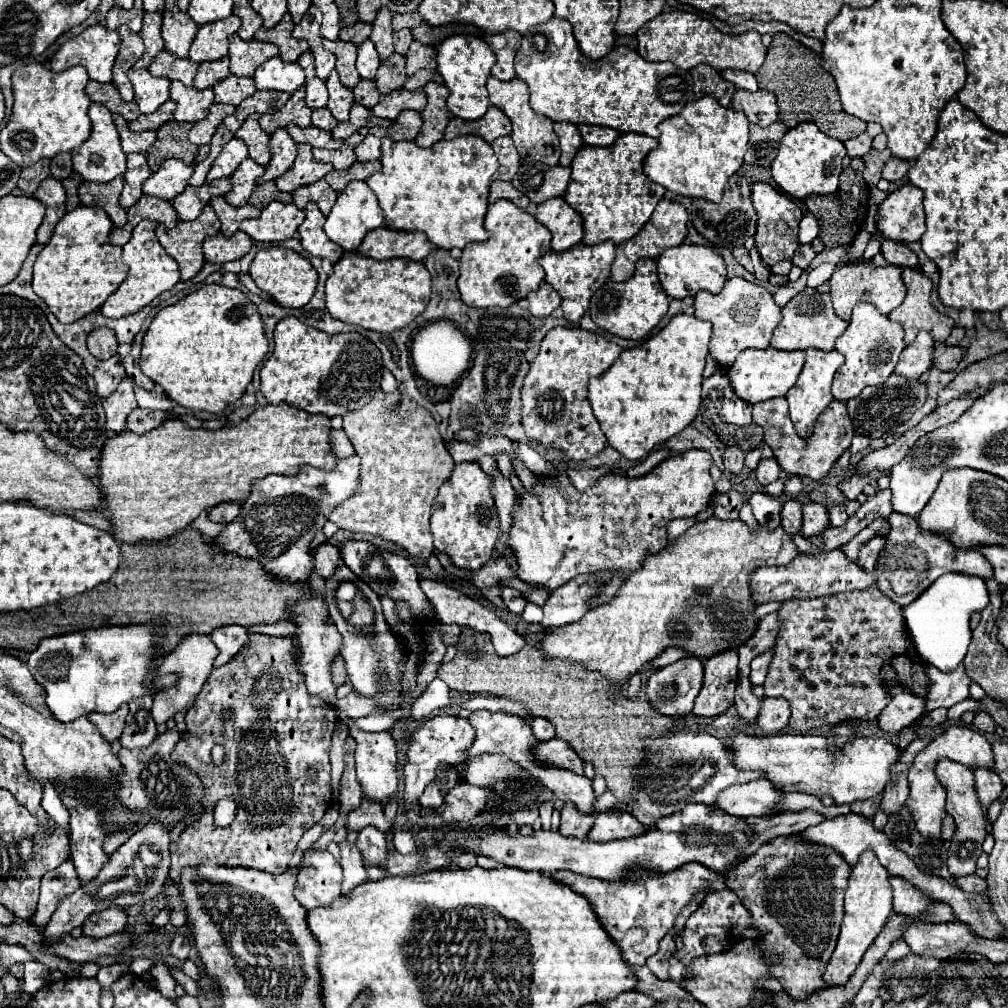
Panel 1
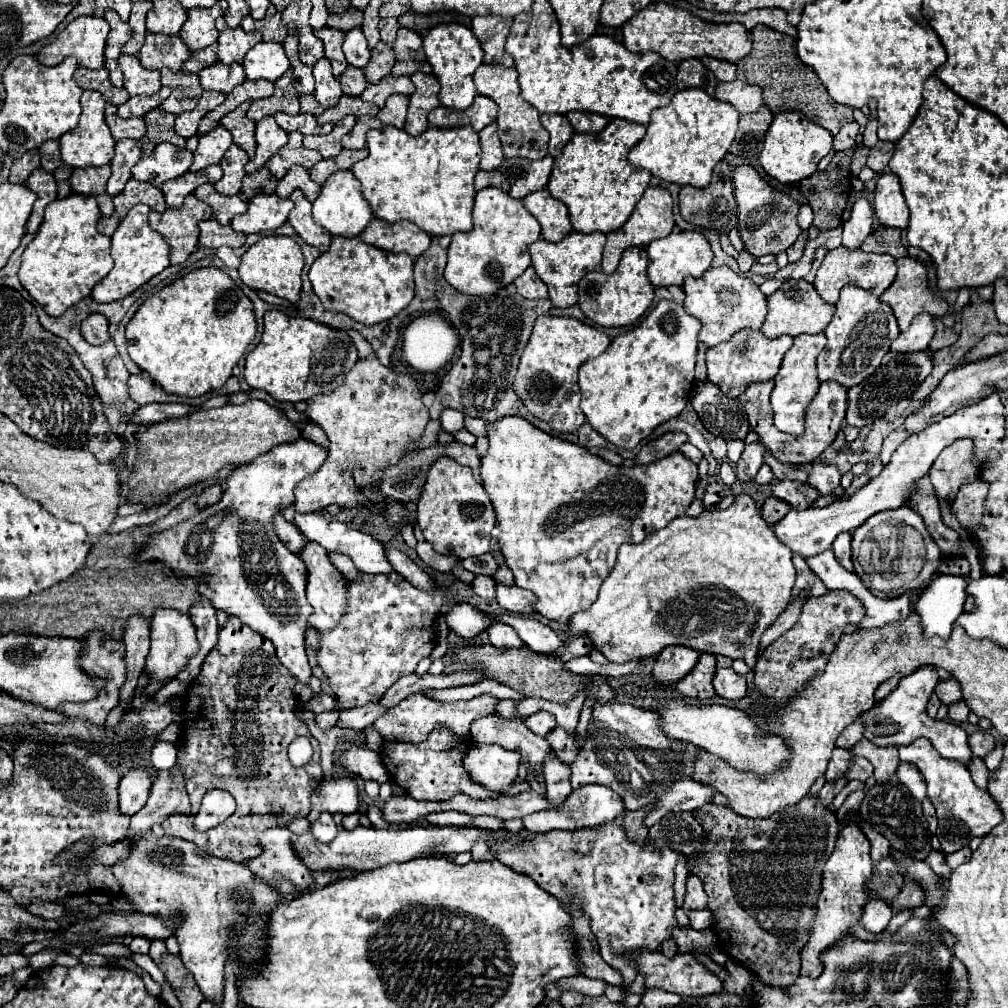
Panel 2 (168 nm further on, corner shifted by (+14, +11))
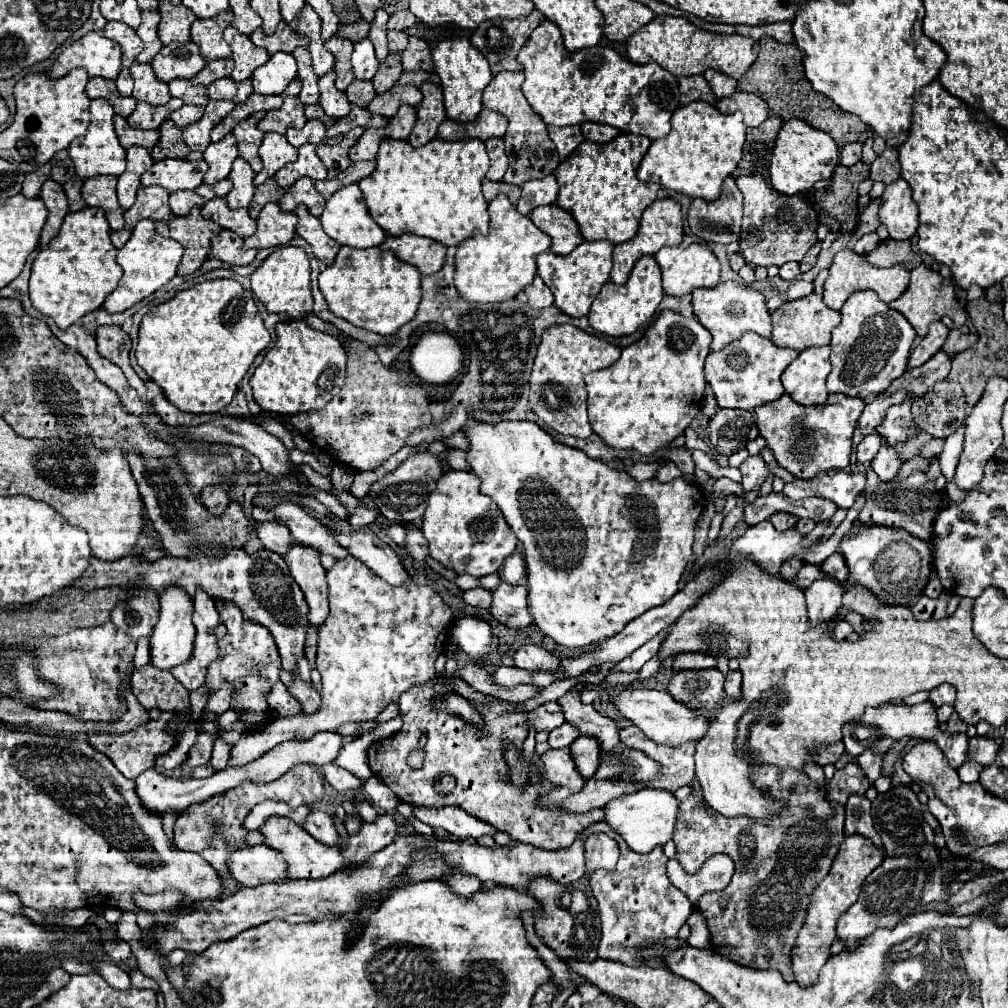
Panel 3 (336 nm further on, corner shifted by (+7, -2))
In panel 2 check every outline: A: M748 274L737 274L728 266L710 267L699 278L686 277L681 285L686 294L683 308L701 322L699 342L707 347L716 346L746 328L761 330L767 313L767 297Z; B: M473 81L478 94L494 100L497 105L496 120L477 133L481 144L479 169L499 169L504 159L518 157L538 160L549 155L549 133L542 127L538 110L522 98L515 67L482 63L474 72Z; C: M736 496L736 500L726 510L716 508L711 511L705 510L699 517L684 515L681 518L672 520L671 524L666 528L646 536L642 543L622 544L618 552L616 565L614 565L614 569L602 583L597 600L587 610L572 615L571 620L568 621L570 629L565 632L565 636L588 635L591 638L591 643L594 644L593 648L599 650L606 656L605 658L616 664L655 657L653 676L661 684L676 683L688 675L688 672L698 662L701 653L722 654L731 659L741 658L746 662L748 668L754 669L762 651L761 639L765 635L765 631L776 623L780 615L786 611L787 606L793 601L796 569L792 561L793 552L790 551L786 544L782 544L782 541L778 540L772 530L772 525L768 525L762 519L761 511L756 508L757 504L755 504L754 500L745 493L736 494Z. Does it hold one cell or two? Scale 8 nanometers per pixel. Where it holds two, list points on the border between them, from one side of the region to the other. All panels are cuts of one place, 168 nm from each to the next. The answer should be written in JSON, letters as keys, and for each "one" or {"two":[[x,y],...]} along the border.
{"A":"one","B":{"two":[[495,120],[496,133],[502,155],[505,158]]},"C":{"two":[[700,653],[693,647],[671,644],[655,657]]}}

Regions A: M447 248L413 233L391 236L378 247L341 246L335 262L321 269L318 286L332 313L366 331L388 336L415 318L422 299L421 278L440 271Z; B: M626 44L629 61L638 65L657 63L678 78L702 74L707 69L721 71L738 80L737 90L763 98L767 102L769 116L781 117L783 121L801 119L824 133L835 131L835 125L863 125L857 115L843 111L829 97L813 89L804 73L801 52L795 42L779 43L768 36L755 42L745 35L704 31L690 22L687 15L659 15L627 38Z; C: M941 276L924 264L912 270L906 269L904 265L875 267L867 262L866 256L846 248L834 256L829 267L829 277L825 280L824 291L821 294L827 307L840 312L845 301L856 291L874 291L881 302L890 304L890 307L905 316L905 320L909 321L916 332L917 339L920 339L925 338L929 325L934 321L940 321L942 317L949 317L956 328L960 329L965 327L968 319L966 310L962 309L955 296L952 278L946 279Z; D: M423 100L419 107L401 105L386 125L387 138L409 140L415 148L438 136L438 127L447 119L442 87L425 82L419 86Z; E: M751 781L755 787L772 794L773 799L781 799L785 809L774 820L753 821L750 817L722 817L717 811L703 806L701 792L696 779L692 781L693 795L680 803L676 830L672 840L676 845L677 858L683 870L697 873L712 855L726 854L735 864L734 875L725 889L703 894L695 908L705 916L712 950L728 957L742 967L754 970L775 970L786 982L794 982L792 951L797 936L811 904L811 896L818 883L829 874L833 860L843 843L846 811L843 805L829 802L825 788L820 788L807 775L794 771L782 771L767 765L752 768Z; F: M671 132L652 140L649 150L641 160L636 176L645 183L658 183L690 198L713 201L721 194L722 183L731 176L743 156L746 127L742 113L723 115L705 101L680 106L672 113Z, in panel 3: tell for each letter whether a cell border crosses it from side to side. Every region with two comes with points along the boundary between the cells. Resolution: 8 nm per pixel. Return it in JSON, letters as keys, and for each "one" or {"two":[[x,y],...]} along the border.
{"A":{"two":[[378,247],[391,251],[399,259],[412,264],[421,276]]},"B":{"two":[[758,42],[756,58],[737,79]]},"C":{"two":[[910,270],[907,286],[899,296],[889,303]]},"D":{"two":[[416,108],[415,122],[408,139]]},"E":"one","F":"one"}

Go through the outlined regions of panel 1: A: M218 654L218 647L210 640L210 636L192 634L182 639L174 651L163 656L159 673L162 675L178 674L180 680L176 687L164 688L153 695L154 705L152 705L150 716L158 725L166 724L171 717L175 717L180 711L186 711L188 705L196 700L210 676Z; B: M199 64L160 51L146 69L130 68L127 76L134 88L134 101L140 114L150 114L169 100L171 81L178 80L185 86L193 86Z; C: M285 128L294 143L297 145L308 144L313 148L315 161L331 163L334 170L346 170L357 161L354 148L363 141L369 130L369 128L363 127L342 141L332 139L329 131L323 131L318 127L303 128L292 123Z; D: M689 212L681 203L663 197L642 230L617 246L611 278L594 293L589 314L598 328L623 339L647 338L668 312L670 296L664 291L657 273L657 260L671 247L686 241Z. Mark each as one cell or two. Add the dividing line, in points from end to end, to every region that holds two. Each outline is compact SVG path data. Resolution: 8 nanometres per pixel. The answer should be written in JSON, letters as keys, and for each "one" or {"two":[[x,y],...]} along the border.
{"A":"one","B":{"two":[[147,67],[154,76],[165,76],[170,82]]},"C":{"two":[[343,141],[338,148],[334,149],[313,148]]},"D":{"two":[[656,260],[642,257],[626,280],[610,279]]}}

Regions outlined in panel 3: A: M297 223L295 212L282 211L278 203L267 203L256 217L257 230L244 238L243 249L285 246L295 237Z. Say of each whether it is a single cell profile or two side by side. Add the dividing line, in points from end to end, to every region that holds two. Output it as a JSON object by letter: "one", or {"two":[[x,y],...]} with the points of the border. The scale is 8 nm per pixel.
{"A":"one"}

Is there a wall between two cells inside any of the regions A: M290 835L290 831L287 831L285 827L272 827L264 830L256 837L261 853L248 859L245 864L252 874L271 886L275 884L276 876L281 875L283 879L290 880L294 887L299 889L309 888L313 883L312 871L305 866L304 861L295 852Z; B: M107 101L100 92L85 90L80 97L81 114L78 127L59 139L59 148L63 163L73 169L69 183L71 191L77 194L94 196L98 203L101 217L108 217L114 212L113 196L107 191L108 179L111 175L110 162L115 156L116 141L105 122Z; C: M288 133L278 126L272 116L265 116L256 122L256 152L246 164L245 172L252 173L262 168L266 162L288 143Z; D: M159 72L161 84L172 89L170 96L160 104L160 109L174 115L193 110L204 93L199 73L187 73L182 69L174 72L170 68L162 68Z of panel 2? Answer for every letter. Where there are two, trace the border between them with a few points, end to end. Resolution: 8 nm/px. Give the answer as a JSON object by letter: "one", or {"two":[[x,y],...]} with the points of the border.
{"A":"one","B":{"two":[[108,165],[86,165],[73,169]]},"C":"one","D":"one"}

